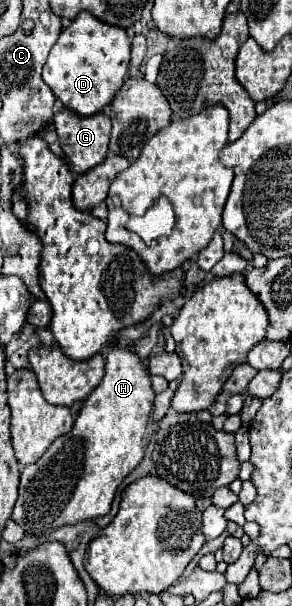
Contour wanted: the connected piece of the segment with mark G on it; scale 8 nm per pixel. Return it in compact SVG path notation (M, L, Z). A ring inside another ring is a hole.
M61 109L53 117L53 125L55 125L55 131L59 135L61 149L63 149L65 157L71 163L75 173L81 175L81 173L93 169L95 165L99 165L105 159L107 145L109 145L109 135L111 135L111 119L105 113L95 113L91 117L81 117L71 109Z

